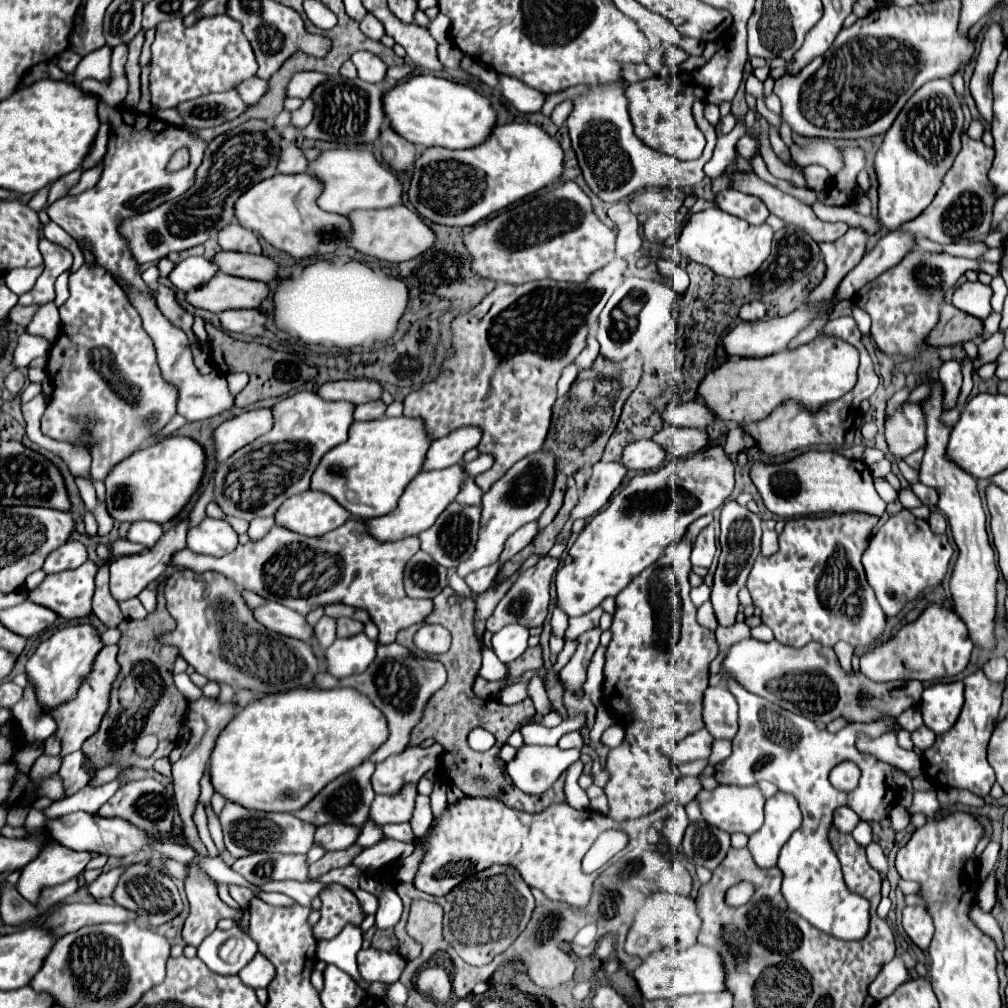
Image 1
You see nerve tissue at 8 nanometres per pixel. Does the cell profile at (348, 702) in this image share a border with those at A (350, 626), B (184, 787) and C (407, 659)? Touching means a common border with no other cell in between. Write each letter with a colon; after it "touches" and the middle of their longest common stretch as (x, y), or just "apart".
A: apart
B: touches (217, 737)
C: touches (375, 707)

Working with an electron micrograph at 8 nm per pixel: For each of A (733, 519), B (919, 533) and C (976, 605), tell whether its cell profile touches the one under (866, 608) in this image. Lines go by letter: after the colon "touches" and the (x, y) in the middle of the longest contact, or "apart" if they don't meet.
A: touches (751, 570)
B: touches (868, 583)
C: apart

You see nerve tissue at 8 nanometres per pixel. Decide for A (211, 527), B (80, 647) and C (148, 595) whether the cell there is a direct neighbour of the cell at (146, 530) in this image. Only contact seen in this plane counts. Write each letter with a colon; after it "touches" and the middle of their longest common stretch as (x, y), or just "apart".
A: apart
B: apart
C: apart

